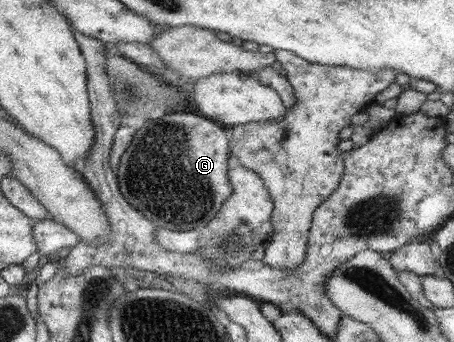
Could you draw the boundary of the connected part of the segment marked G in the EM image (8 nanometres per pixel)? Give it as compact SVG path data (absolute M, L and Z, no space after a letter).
M154 114L147 118L134 132L135 140L131 140L131 148L123 152L123 160L119 161L117 186L125 202L129 202L141 216L153 222L159 228L175 228L175 230L199 230L217 214L223 202L230 198L232 185L227 182L228 170L225 164L229 140L217 123L209 122L201 116L193 114Z

